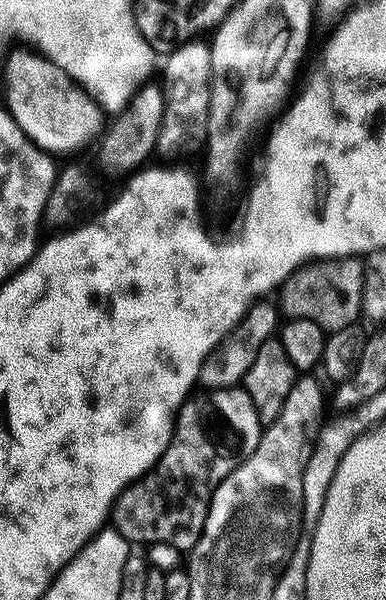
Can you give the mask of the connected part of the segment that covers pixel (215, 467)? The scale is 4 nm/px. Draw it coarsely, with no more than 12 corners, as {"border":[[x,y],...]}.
{"border":[[244,386],[186,399],[157,464],[113,503],[130,545],[192,551],[255,453]]}

